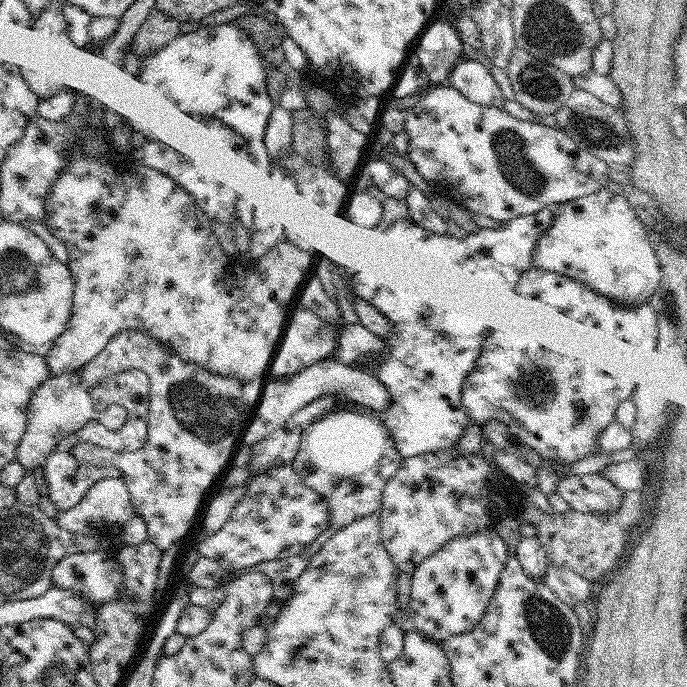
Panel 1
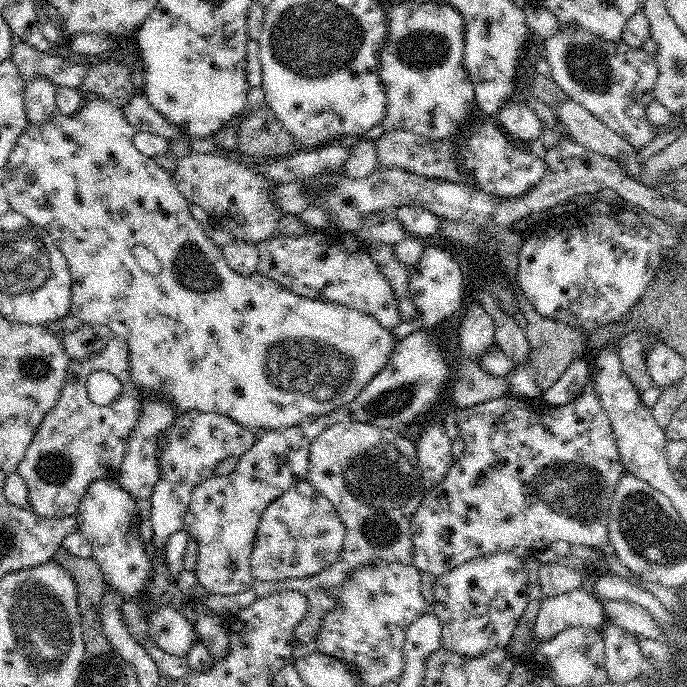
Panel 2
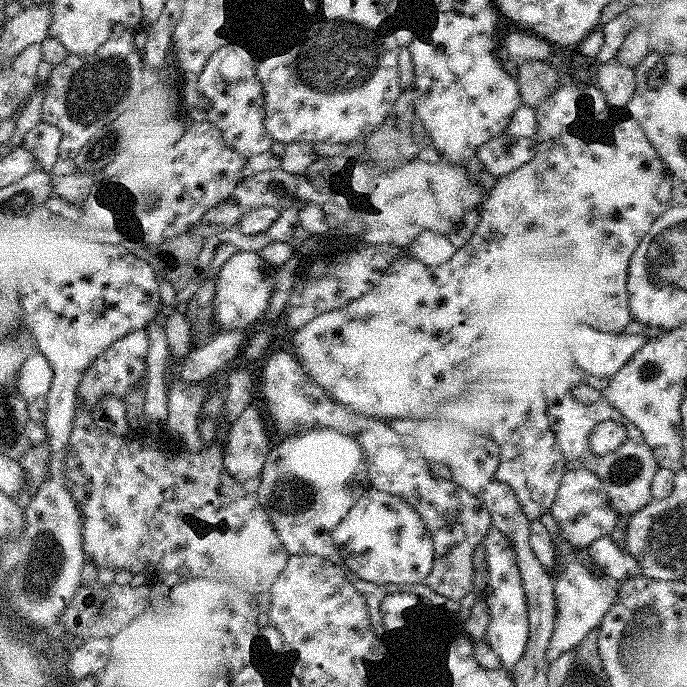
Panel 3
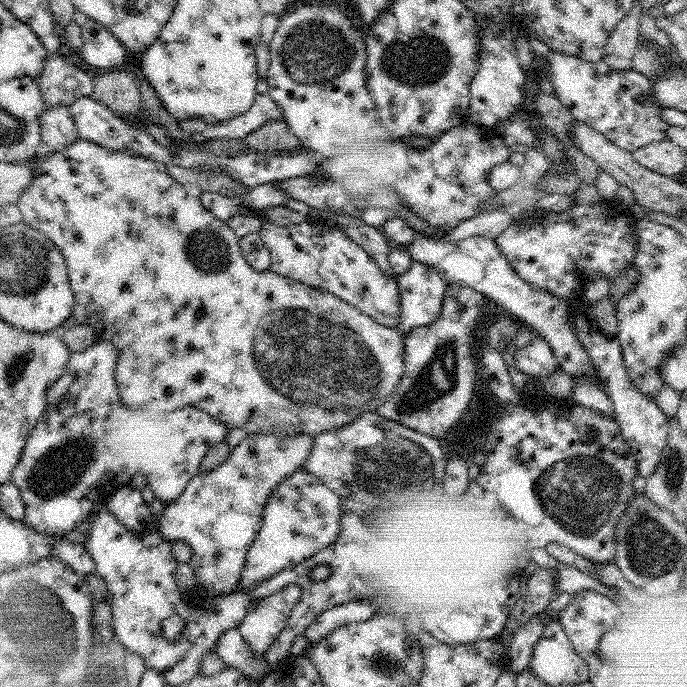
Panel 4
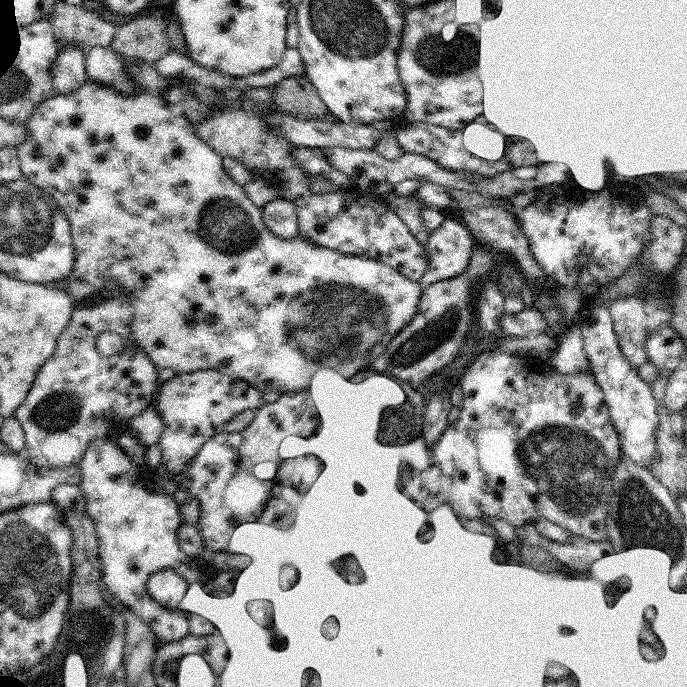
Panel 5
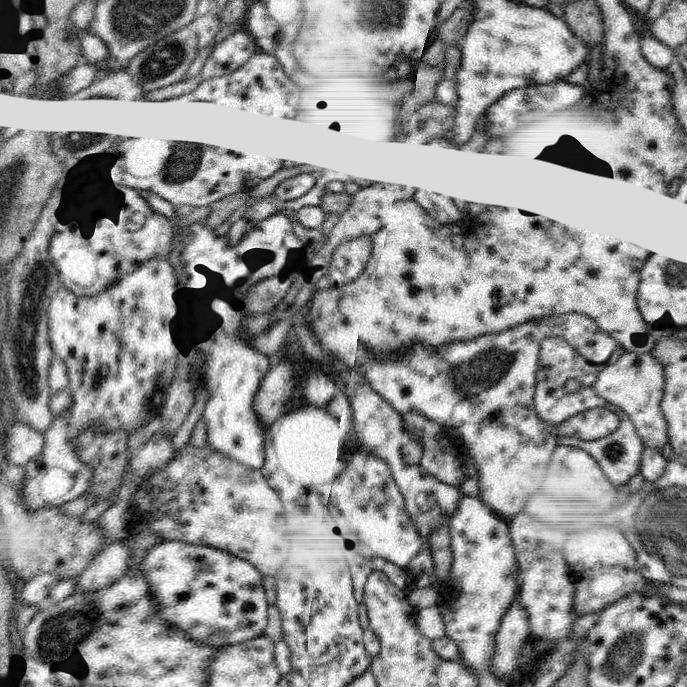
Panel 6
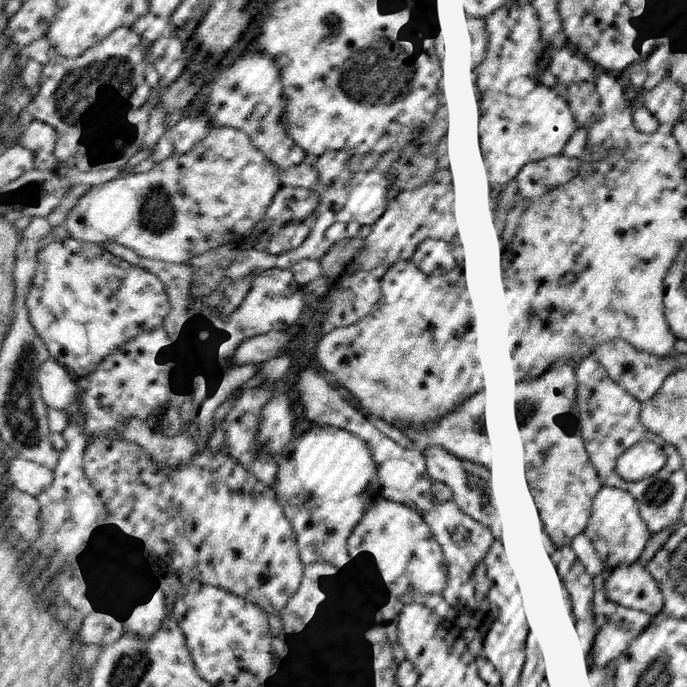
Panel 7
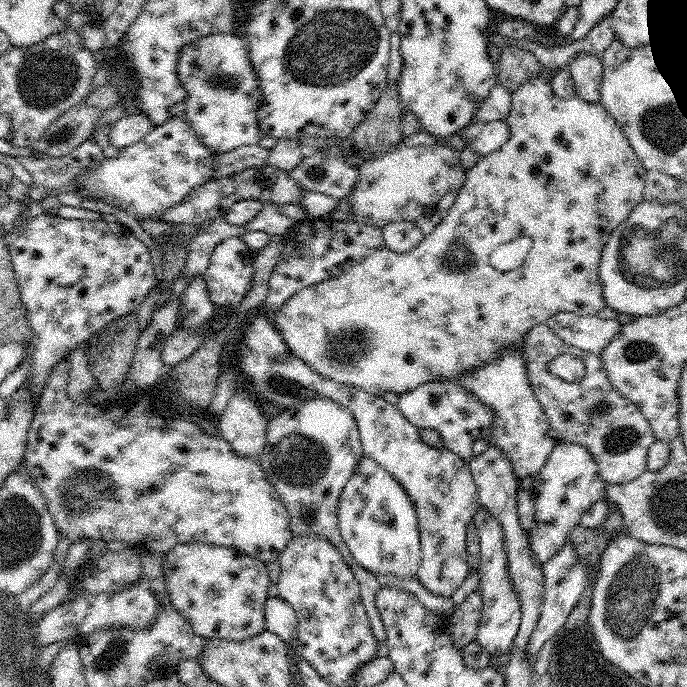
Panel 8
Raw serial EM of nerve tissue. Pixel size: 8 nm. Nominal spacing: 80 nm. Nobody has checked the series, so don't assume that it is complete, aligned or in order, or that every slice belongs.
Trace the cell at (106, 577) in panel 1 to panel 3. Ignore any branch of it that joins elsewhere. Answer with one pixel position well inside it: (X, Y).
(609, 558)

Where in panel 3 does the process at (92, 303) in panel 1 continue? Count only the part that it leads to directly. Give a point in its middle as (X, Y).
(426, 340)

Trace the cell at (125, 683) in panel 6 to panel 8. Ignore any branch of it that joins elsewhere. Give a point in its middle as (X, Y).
(116, 660)

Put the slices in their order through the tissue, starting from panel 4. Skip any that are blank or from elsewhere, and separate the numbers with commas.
4, 5, 2, 8, 3, 7, 6, 1

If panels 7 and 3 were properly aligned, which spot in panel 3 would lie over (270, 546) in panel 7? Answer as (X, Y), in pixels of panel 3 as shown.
(258, 537)

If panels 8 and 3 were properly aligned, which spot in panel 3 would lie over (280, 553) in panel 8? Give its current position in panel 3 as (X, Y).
(269, 582)

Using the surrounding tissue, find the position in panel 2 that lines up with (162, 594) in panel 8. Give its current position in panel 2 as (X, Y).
(530, 596)

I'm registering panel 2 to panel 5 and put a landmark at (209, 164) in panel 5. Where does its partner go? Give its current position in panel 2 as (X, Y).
(177, 210)

